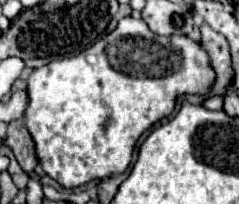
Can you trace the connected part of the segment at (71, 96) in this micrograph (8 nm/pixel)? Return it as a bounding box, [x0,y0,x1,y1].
[25,18,215,188]

